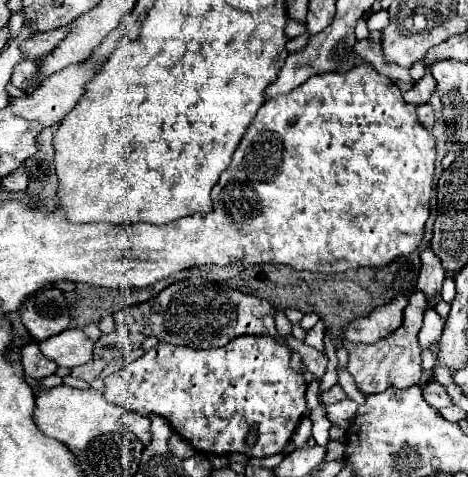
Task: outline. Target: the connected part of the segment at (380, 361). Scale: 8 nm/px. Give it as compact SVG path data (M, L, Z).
M422 292L410 294L410 304L404 312L402 326L388 334L386 338L374 342L374 344L354 344L344 342L344 348L350 356L348 372L352 374L358 390L362 394L376 394L390 386L394 388L410 388L418 384L420 380L420 344L418 344L418 332L422 326L422 316L426 312L426 296Z

